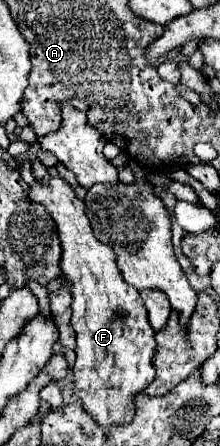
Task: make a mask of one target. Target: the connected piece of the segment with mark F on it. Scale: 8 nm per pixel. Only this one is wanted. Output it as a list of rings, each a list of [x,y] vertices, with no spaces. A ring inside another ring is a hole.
[[[57,174],[53,176],[51,186],[35,182],[29,186],[29,198],[47,208],[57,224],[63,248],[61,274],[71,286],[71,324],[77,332],[77,362],[73,366],[75,392],[97,424],[127,424],[133,418],[131,398],[155,378],[155,332],[147,320],[139,290],[123,280],[113,248],[95,238],[83,200],[77,198],[75,188],[67,180]]]

